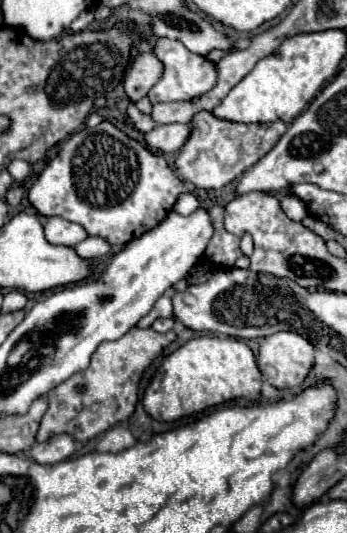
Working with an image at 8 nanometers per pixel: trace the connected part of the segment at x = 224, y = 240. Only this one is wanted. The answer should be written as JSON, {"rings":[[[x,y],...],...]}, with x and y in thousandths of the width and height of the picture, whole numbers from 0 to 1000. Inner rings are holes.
{"rings":[[[617,385],[605,392],[605,407],[617,418],[617,441],[588,471],[588,486],[605,490],[617,501],[674,501],[674,490],[697,478],[692,471],[692,445],[669,441],[646,430],[646,388]]]}

